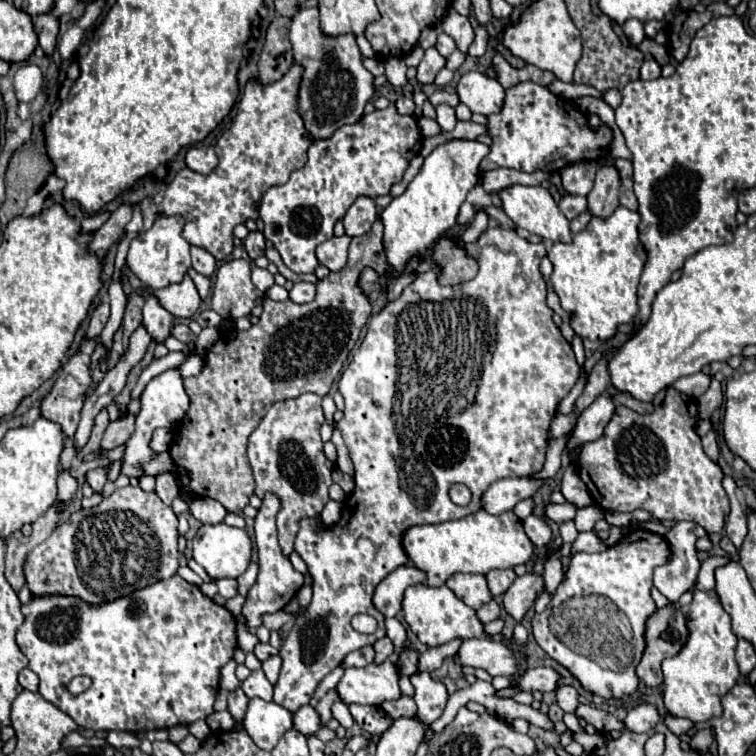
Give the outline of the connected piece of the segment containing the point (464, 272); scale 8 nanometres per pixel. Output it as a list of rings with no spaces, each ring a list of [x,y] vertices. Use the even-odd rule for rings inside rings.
[[[439,238],[435,242],[435,250],[431,258],[439,264],[441,268],[439,282],[445,286],[467,282],[477,274],[477,260],[469,258],[463,248],[455,246],[453,240]]]

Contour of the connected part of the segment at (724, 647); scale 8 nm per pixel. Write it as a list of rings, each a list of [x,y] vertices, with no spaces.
[[[691,588],[693,600],[687,610],[687,642],[679,654],[663,660],[665,676],[665,706],[673,716],[689,718],[693,722],[705,722],[723,714],[721,698],[727,694],[739,680],[739,668],[735,662],[737,636],[731,630],[731,620],[723,610],[715,590],[705,592]]]

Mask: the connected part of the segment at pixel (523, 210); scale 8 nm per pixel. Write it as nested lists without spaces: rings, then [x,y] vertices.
[[[511,186],[503,192],[499,192],[505,214],[515,222],[515,226],[529,230],[531,234],[541,236],[543,240],[551,242],[571,242],[571,230],[569,220],[563,216],[563,212],[557,208],[555,200],[543,186]]]

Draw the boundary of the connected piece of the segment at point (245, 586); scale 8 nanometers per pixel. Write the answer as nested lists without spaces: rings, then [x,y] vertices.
[[[251,562],[251,566],[237,578],[237,582],[239,582],[239,594],[247,594],[249,592],[249,588],[255,584],[255,580],[257,580],[257,572],[259,572],[259,566],[257,566],[257,562]]]

